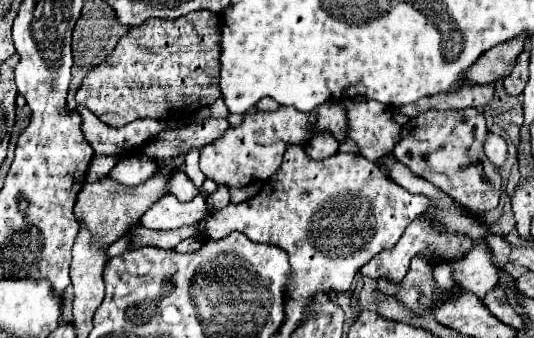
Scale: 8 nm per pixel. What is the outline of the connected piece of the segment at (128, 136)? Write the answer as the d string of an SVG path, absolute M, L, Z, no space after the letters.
M78 105L76 109L82 117L82 127L84 127L82 133L86 141L92 145L96 155L114 155L114 153L128 153L140 149L146 139L166 129L166 121L156 121L156 119L132 121L120 129L112 129L110 125L100 123L90 109L84 109L82 105Z

